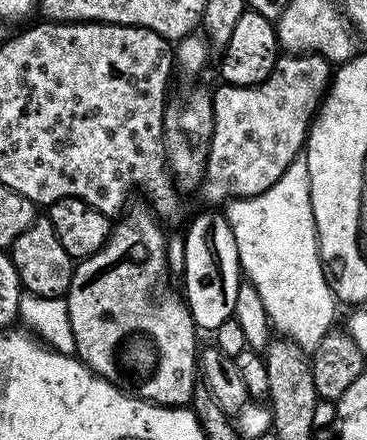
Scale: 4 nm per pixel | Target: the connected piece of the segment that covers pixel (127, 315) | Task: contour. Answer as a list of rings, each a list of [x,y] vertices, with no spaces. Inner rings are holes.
[[[130,206],[112,224],[109,240],[104,243],[100,251],[96,251],[94,255],[88,255],[85,259],[80,260],[73,268],[69,294],[64,296],[64,300],[67,305],[67,313],[71,317],[71,333],[75,333],[75,345],[77,346],[76,358],[86,363],[102,379],[136,395],[138,399],[145,399],[149,403],[157,403],[160,407],[184,407],[192,400],[193,388],[199,379],[199,342],[197,343],[199,328],[193,324],[193,318],[184,298],[178,292],[176,295],[165,284],[169,279],[171,260],[167,254],[167,235],[161,232],[162,224],[148,206],[132,207]]]

